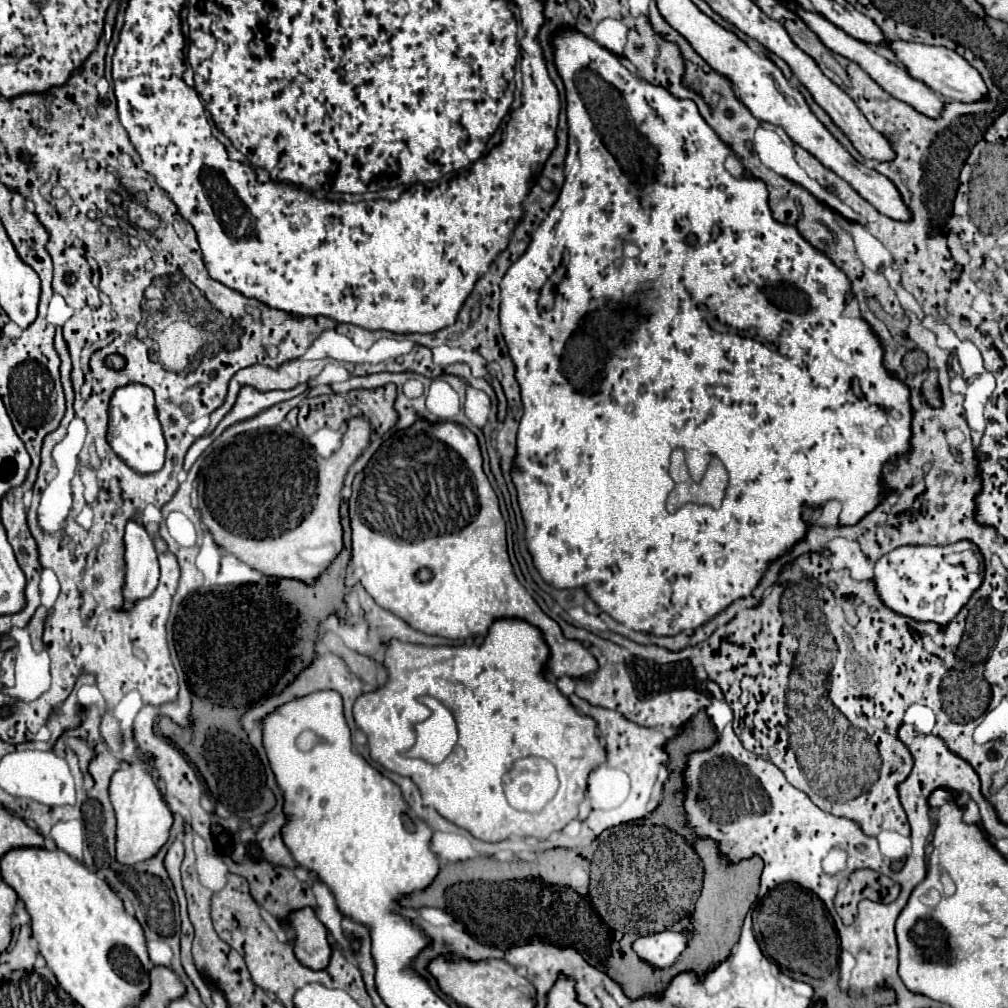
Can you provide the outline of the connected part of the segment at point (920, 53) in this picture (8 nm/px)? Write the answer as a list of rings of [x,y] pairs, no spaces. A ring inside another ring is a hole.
[[[902,40],[890,42],[888,50],[894,52],[894,56],[908,68],[910,76],[922,80],[928,88],[942,94],[946,100],[956,100],[956,102],[964,102],[964,104],[974,104],[984,98],[992,100],[980,72],[974,66],[970,66],[962,56],[958,56],[954,50],[940,48],[940,46],[902,42]]]

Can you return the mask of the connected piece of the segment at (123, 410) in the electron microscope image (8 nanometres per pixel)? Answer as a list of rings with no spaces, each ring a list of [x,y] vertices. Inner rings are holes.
[[[128,384],[114,392],[110,400],[110,424],[108,444],[134,472],[152,474],[162,470],[166,458],[166,440],[154,406],[154,392],[142,384]]]

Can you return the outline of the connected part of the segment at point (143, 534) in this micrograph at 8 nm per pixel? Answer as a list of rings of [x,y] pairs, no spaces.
[[[134,520],[128,522],[124,534],[124,558],[126,558],[126,584],[124,584],[124,606],[130,608],[136,600],[150,596],[158,586],[158,560],[152,538],[144,526]]]

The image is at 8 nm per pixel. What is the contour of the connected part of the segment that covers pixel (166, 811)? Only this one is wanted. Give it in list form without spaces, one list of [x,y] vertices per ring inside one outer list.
[[[142,754],[140,760],[142,762],[130,764],[130,768],[126,770],[118,770],[110,782],[110,800],[114,804],[116,820],[118,820],[116,858],[120,864],[128,864],[128,866],[152,858],[162,848],[162,844],[166,844],[172,826],[172,812],[162,800],[162,794],[158,790],[158,780],[154,774],[146,770],[150,760],[144,758]]]

